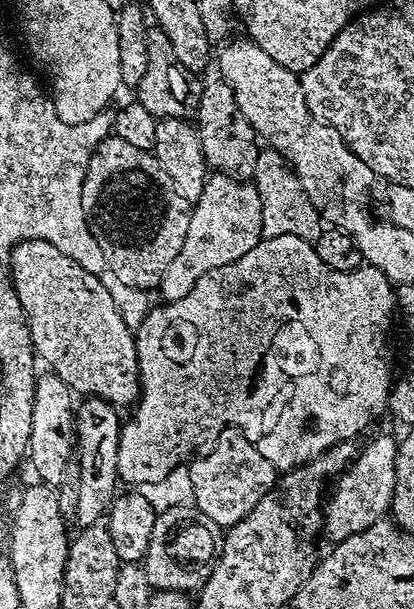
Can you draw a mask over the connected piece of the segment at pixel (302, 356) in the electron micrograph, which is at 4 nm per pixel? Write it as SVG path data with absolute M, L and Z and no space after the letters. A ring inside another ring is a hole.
M267 236L265 238L259 239L257 242L254 242L254 245L247 247L243 251L242 255L237 256L235 260L231 261L230 264L221 264L219 268L212 270L211 272L206 272L199 278L195 284L190 287L190 289L184 293L179 300L172 300L166 303L163 303L161 306L163 308L154 308L146 316L146 321L138 328L138 341L134 344L134 352L138 355L138 380L142 383L142 397L138 400L138 405L134 408L134 417L127 422L126 425L122 428L122 433L118 436L118 453L114 456L114 464L118 467L118 476L123 480L124 483L130 484L129 486L139 486L142 484L156 484L160 482L161 479L164 479L166 476L171 475L175 468L178 468L186 461L189 461L191 457L195 455L198 443L202 440L202 435L209 430L213 424L223 424L226 428L231 428L234 432L239 432L242 435L242 440L246 444L251 444L254 447L254 452L256 455L262 459L262 462L265 462L267 465L279 465L288 461L292 461L293 458L299 457L305 451L314 450L316 447L319 447L321 442L326 442L328 438L335 437L336 434L344 433L346 430L357 429L363 431L370 423L370 415L374 412L374 407L378 403L383 403L385 396L388 392L388 376L386 380L386 364L382 360L378 360L378 335L382 332L382 327L386 324L386 314L384 312L384 304L382 302L382 288L388 282L388 276L379 271L366 269L364 267L358 266L353 270L342 273L332 273L324 272L319 268L315 268L307 259L306 255L303 252L303 245L296 241L293 241L292 238L282 237L282 236Z

